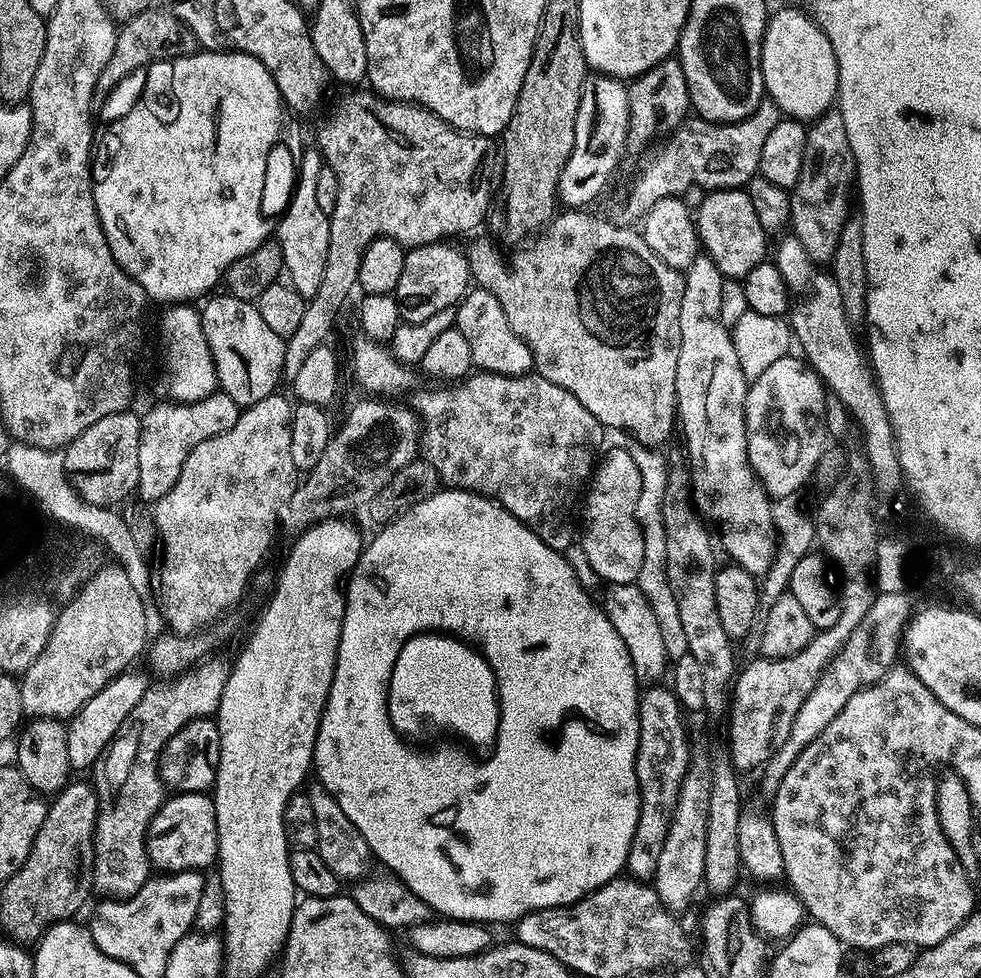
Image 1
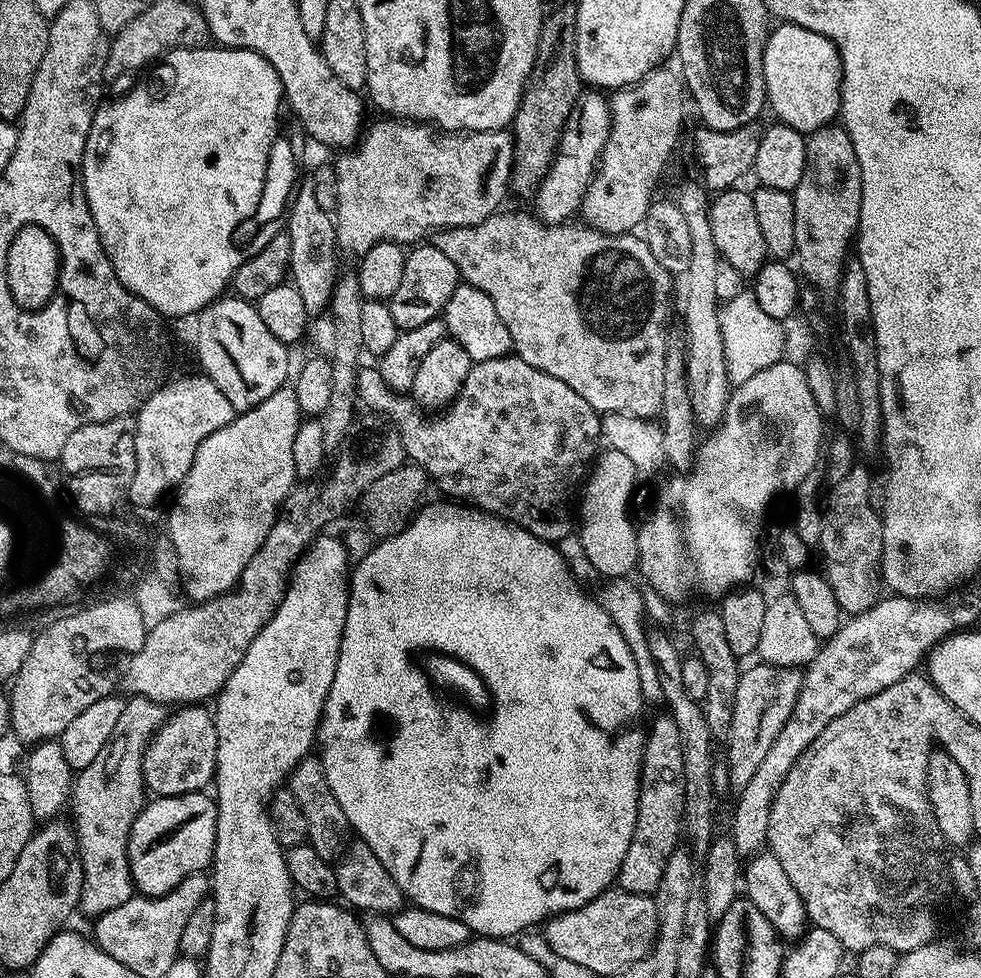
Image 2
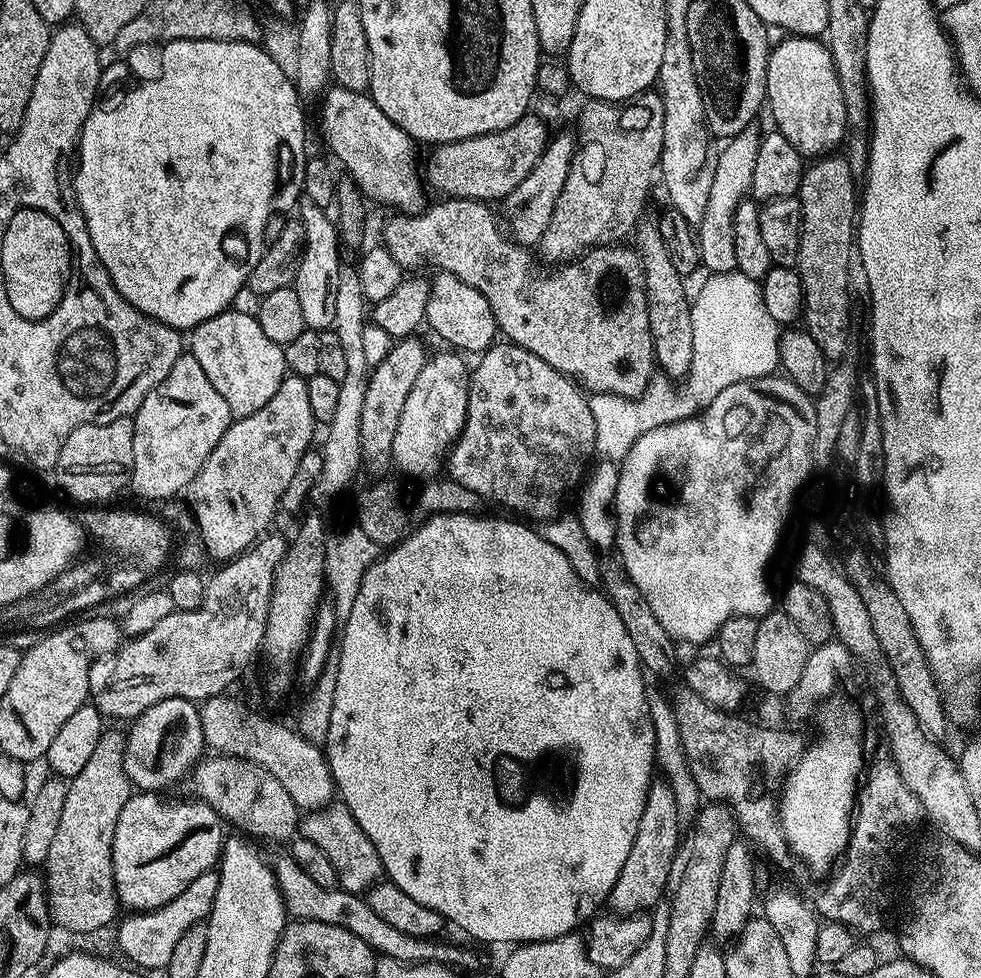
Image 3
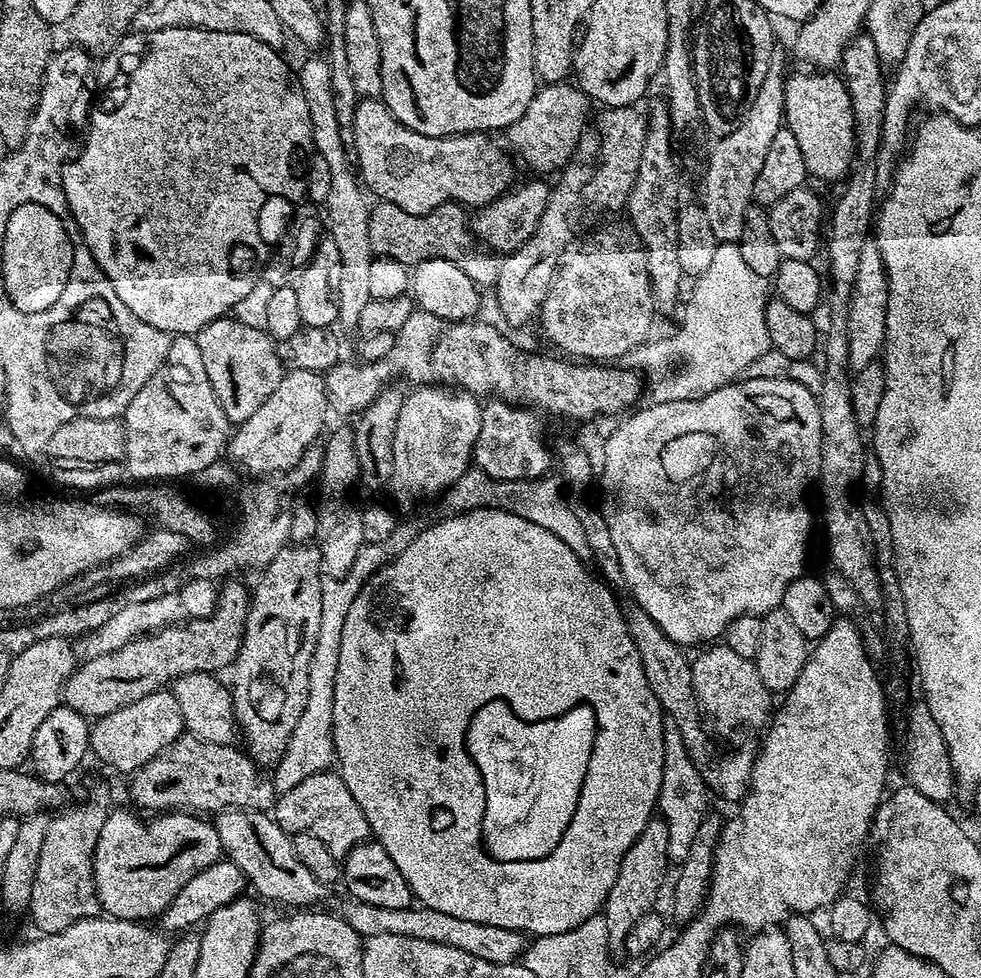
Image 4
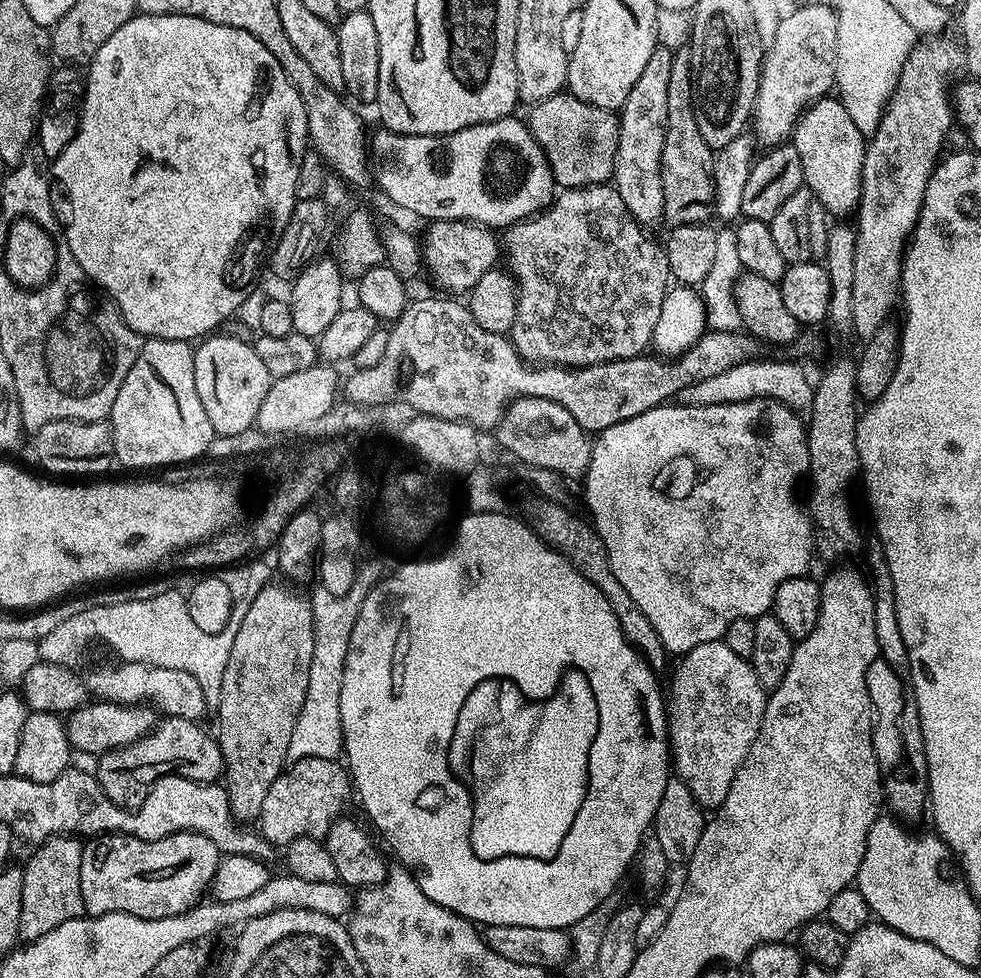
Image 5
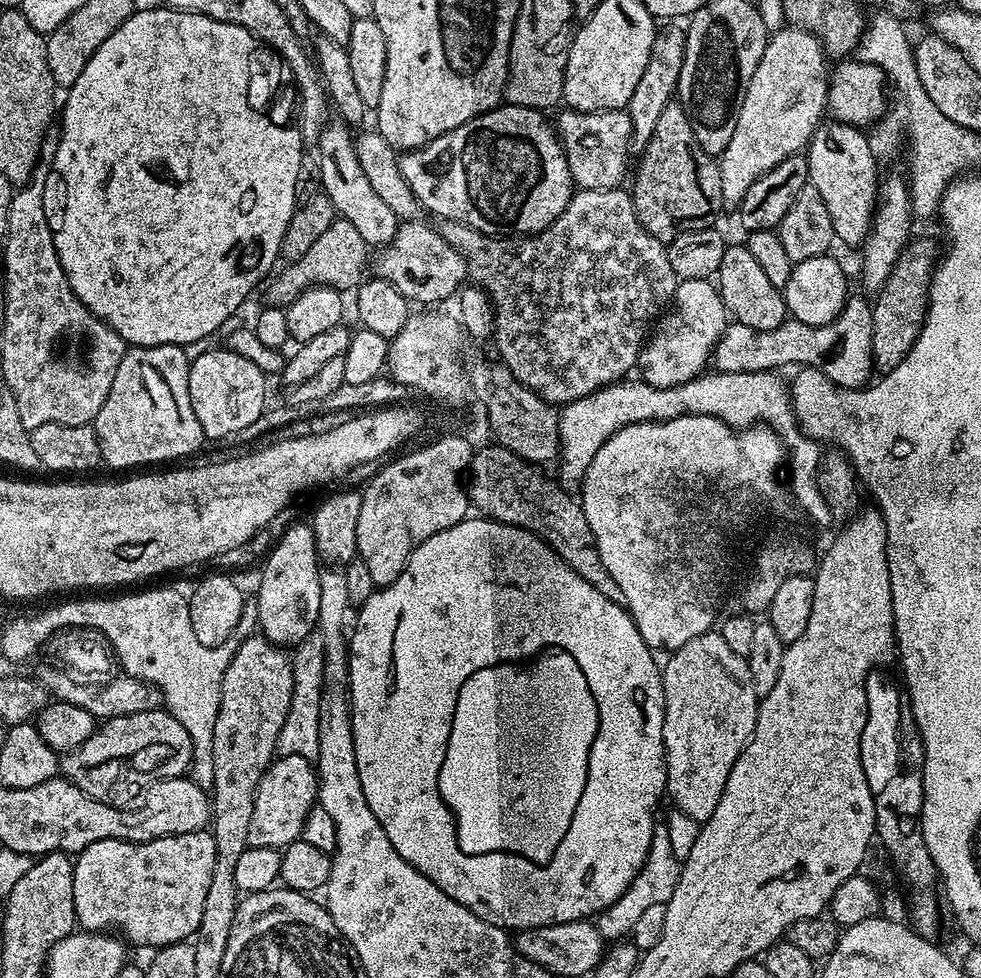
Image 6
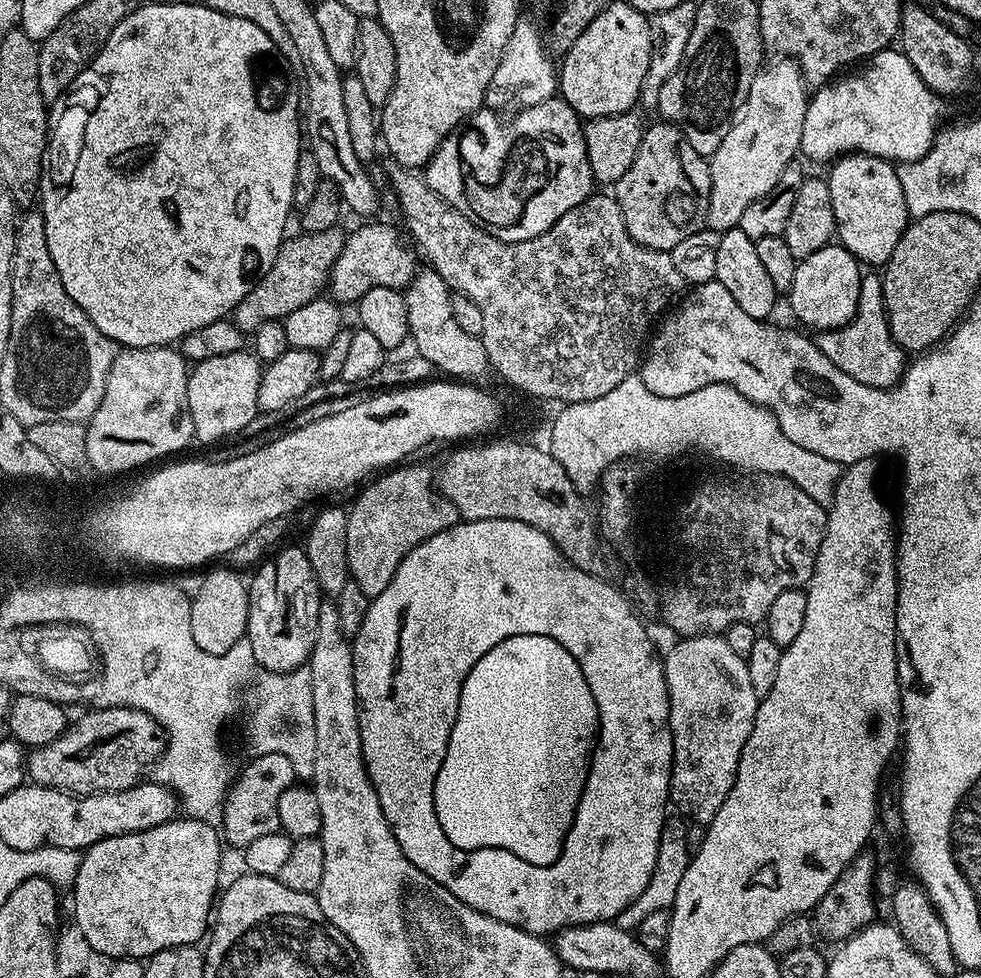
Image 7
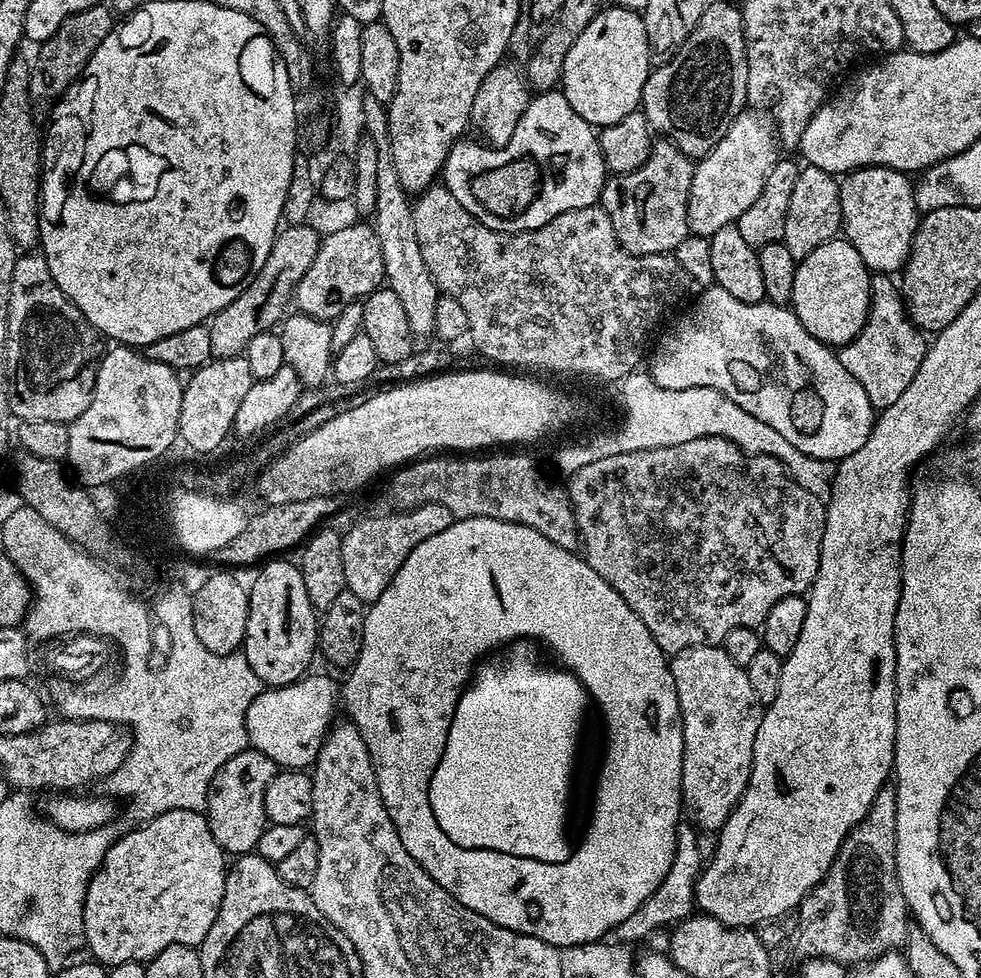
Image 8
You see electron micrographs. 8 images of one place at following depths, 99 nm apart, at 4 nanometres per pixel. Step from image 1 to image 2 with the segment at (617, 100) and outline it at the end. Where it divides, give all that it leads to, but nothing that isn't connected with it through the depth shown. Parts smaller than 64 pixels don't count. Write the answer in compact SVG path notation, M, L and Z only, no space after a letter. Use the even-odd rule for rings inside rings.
M584 90L574 110L570 110L570 118L564 127L560 146L556 149L556 157L534 197L534 215L540 223L562 224L571 221L579 213L580 203L584 201L592 177L596 175L596 166L610 134L612 111L608 102L609 97L603 91Z

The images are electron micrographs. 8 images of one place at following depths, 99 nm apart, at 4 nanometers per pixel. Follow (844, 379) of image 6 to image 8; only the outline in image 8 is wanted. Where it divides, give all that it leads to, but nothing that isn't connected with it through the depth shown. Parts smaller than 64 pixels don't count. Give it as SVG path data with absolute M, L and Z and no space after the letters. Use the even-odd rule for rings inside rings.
M888 274L872 276L872 297L864 328L838 352L842 366L846 366L858 382L862 382L866 398L870 398L873 408L877 410L894 406L894 402L902 398L906 386L914 382L914 374L918 374L918 366L922 366L922 358L929 346L925 333L908 316L897 281L895 284L892 280L895 279Z

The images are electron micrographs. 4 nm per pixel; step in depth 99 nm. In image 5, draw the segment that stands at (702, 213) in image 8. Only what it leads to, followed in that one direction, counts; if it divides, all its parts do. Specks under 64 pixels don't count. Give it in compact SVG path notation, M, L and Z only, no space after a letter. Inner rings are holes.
M821 2L786 13L780 20L774 46L767 48L764 53L756 105L752 108L750 128L759 143L760 140L764 146L785 143L793 135L805 108L833 91L837 33L836 11Z

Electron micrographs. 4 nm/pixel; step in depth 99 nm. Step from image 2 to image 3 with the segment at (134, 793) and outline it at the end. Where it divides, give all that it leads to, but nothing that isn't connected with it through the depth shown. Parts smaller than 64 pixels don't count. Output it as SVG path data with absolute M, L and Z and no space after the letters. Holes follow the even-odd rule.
M105 727L103 734L98 738L98 746L94 746L94 754L90 754L90 762L82 766L78 775L71 777L66 802L62 806L62 819L58 822L58 831L54 833L50 854L42 865L51 923L55 927L57 924L58 927L65 928L68 932L96 932L99 928L106 927L108 923L111 925L117 919L118 901L112 865L114 826L118 822L118 814L122 814L122 806L126 806L134 789L124 769L125 733L119 732L116 728L119 727Z

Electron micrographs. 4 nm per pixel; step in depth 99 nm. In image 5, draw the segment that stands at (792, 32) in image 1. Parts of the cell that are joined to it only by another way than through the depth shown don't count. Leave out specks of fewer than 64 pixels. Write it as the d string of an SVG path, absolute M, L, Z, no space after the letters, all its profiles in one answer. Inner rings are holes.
M821 98L809 104L796 123L794 143L798 158L802 158L804 187L822 202L829 217L844 218L847 212L855 213L860 205L866 137L854 126L843 102L839 98Z

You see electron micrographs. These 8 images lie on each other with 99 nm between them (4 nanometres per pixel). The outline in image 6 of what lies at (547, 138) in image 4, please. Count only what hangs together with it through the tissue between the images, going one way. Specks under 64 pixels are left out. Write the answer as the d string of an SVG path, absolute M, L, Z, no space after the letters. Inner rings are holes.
M623 108L605 112L573 112L564 110L554 127L564 147L566 162L570 166L573 185L577 189L610 190L621 187L624 175L629 175L628 156L632 152L632 123L630 114Z

